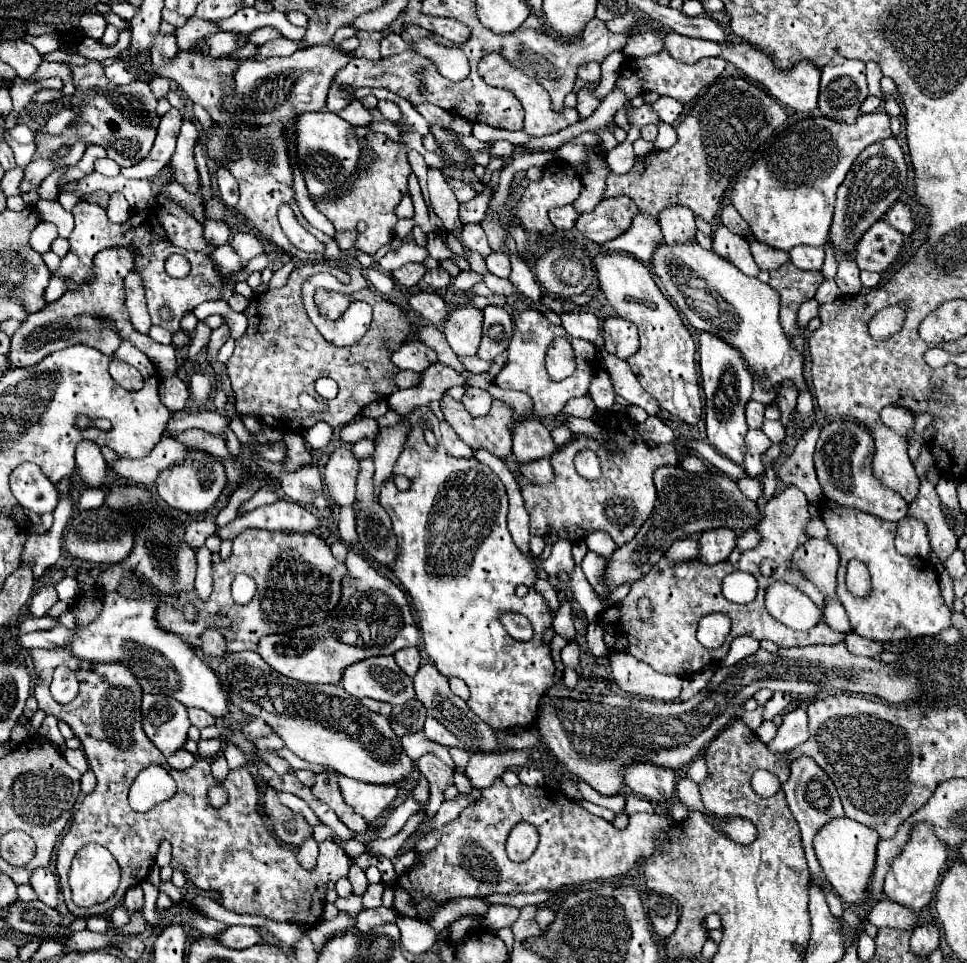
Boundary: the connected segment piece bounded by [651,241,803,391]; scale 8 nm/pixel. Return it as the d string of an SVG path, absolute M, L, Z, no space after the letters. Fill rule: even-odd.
M697 241L687 243L659 243L653 257L651 257L653 273L663 283L667 295L671 295L673 303L685 313L687 321L697 329L705 333L713 333L719 339L723 337L725 343L735 347L745 361L749 373L759 379L761 387L765 391L771 391L775 385L779 385L789 375L801 375L803 373L803 355L791 345L789 337L779 325L779 293L771 289L767 283L761 283L755 277L743 275L733 263L719 257L715 251L703 249Z

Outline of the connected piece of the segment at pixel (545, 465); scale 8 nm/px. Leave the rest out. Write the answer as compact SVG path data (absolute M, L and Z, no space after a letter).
M547 457L531 461L531 463L519 463L517 469L531 483L549 483L553 479L553 467Z

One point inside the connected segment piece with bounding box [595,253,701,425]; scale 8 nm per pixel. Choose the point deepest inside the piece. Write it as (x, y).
(665, 364)

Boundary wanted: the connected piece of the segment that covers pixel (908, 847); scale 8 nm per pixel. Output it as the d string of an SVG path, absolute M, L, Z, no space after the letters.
M917 823L915 829L911 829L911 837L905 843L903 851L889 863L889 871L885 875L885 895L899 905L905 905L913 911L921 911L923 907L929 905L939 875L945 869L945 863L947 863L947 847L935 835L933 825Z

